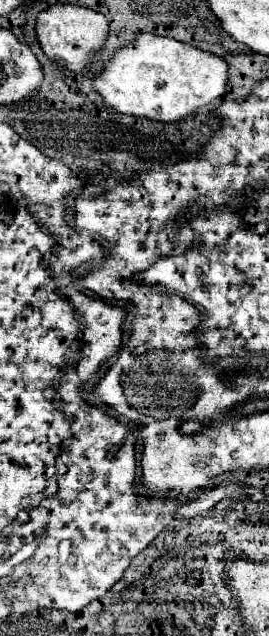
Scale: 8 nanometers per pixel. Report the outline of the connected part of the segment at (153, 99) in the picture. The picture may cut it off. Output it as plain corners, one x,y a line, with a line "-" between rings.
140,33
134,41
116,51
104,69
94,75
92,85
118,113
170,123
222,97
228,91
226,81
228,65
218,55
200,51
188,43
178,43
172,37

